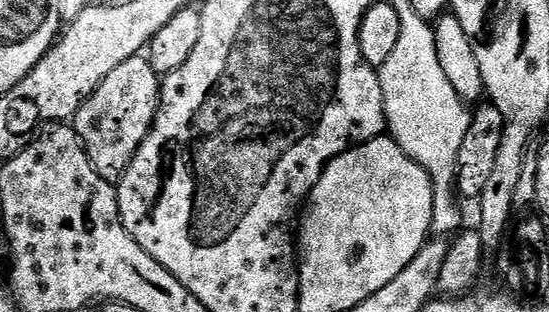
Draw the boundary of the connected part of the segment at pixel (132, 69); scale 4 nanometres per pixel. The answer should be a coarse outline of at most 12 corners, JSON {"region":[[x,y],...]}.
{"region":[[117,65],[73,126],[106,183],[118,184],[159,111],[160,76]]}

